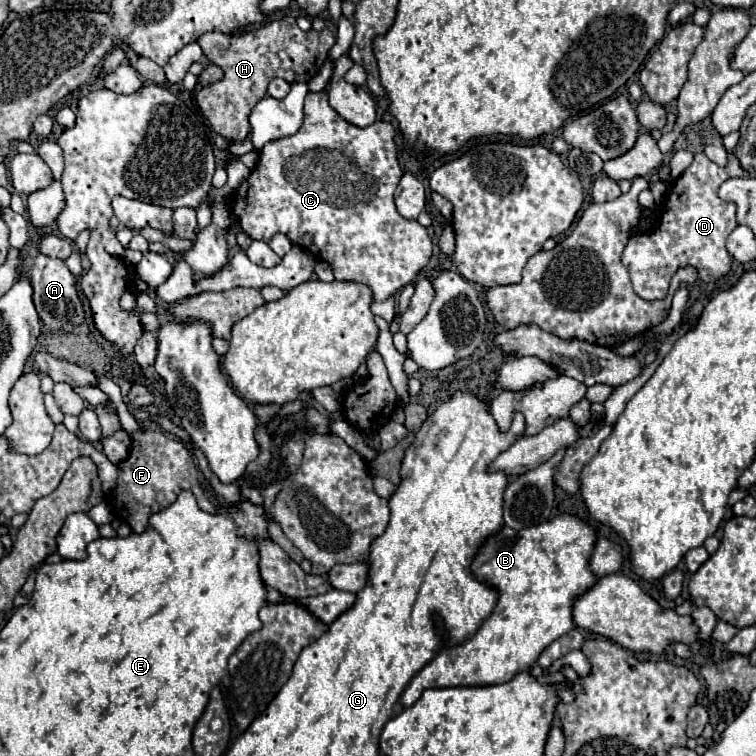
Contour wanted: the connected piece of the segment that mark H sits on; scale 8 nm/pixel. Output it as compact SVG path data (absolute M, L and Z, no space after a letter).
M284 16L244 34L208 32L198 40L198 44L206 58L224 70L224 78L212 86L204 86L196 94L196 102L210 126L232 142L244 140L250 134L248 116L254 104L266 96L266 88L272 78L284 78L286 82L294 84L310 82L320 72L330 48L334 46L334 34L328 28L322 32L302 32L296 24L296 18Z

